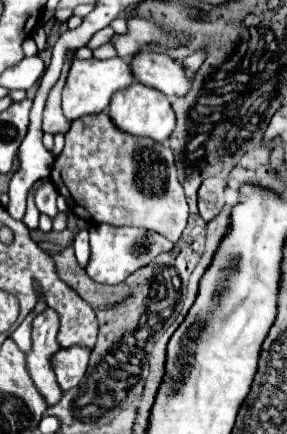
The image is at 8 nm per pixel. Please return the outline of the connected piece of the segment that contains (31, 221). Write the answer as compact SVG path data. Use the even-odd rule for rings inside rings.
M44 179L42 181L38 181L34 187L32 187L32 191L30 191L30 195L28 195L28 209L26 209L26 215L24 215L24 225L30 229L30 231L34 231L34 229L38 229L38 219L40 219L40 211L36 209L36 205L34 205L34 189L36 187L40 187L44 183Z

